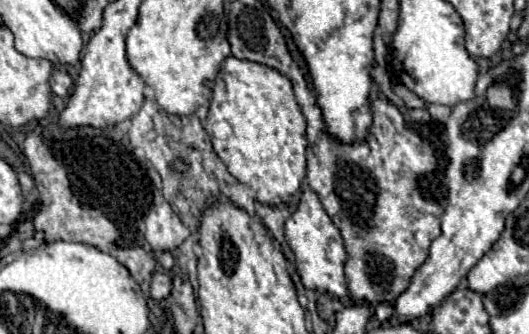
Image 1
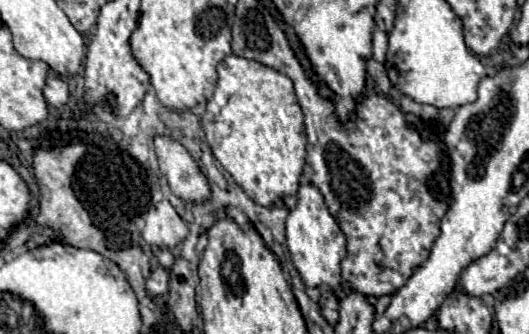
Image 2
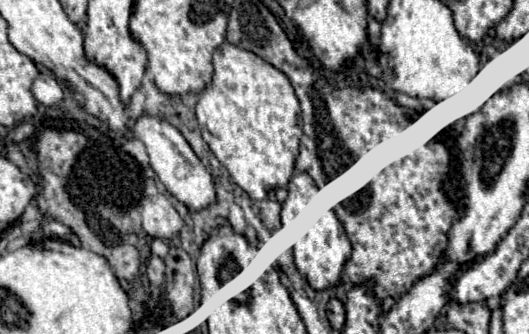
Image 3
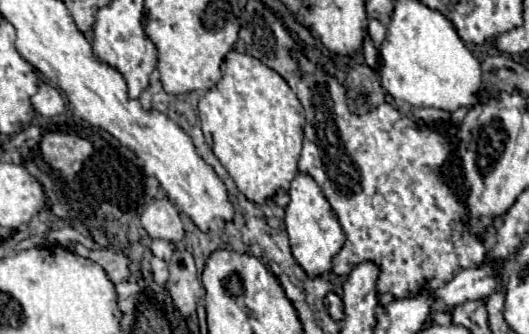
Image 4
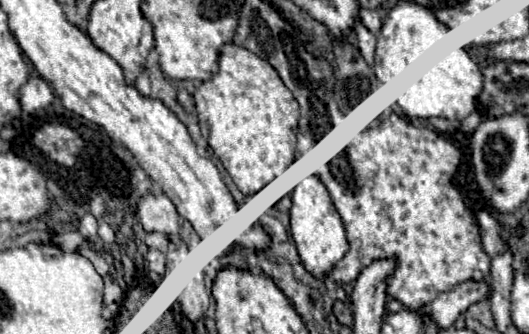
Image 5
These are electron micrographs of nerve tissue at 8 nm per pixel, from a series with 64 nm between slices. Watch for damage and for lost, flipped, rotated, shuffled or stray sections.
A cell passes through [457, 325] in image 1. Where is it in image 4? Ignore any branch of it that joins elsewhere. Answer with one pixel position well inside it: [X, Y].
[473, 315]

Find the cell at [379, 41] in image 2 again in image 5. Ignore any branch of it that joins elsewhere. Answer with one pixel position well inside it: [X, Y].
[370, 18]

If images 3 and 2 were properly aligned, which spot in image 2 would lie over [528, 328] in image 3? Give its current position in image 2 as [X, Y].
[526, 325]

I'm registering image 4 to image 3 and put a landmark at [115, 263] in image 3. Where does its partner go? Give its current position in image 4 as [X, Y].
[118, 268]

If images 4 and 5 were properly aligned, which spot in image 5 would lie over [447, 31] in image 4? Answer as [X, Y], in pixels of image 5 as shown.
[442, 25]

